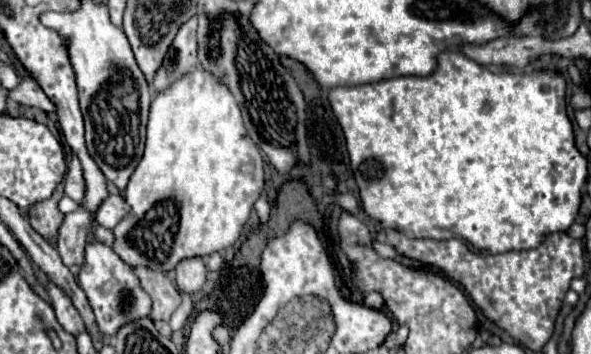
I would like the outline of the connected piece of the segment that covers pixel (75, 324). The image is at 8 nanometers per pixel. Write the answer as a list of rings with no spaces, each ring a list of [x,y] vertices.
[[[48,280],[46,290],[48,290],[48,296],[56,310],[56,318],[62,324],[62,328],[66,332],[70,332],[72,336],[78,336],[84,330],[84,322],[82,322],[78,310],[74,308],[70,296],[66,296],[66,292],[62,292],[62,288],[54,288],[54,284],[50,284],[50,280]]]

